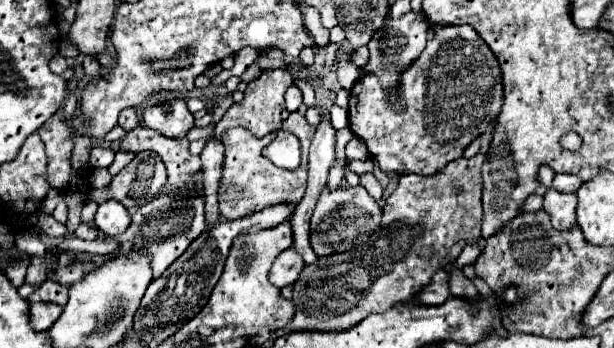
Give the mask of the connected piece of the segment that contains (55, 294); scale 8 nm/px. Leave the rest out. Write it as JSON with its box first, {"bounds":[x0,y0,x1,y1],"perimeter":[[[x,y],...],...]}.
{"bounds":[29,280,67,306],"perimeter":[[[45,280],[29,298],[29,302],[53,302],[59,306],[67,304],[67,286],[61,286],[53,280]]]}

